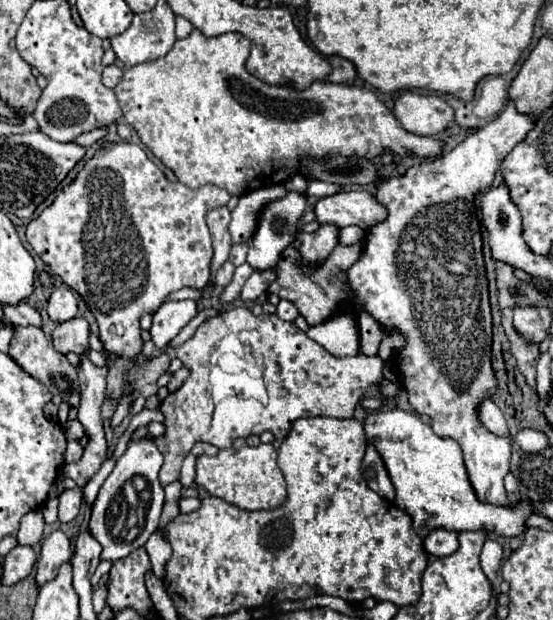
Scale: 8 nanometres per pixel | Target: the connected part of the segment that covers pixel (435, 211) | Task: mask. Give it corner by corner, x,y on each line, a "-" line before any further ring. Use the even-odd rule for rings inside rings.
509,101
497,119
471,133
451,153
441,159
415,165
401,177
383,181
375,197
389,209
389,219
367,231
363,255
347,273
363,307
383,327
397,329
407,339
407,347
399,351
391,363
403,375
403,387
413,409
431,417
431,427
439,437
459,443
477,499
481,503
509,507
517,505
507,497
503,487
503,479
509,473
511,437
493,435
477,417
479,403
497,387
497,381
491,369
491,307
481,255
481,229
475,213
475,195
489,189
501,161
527,137
533,125
535,117
517,113
515,105

